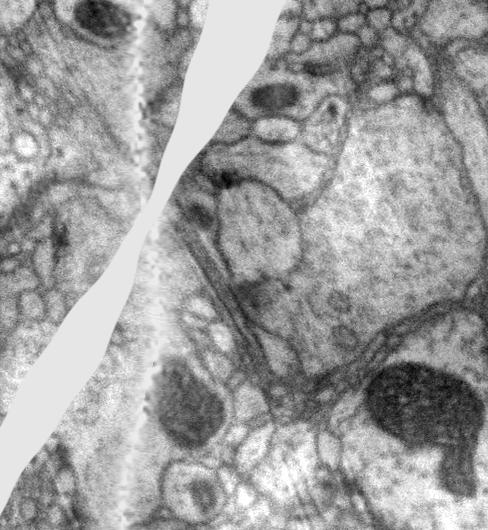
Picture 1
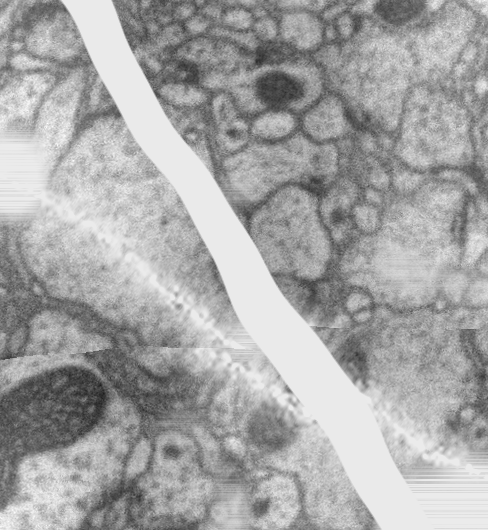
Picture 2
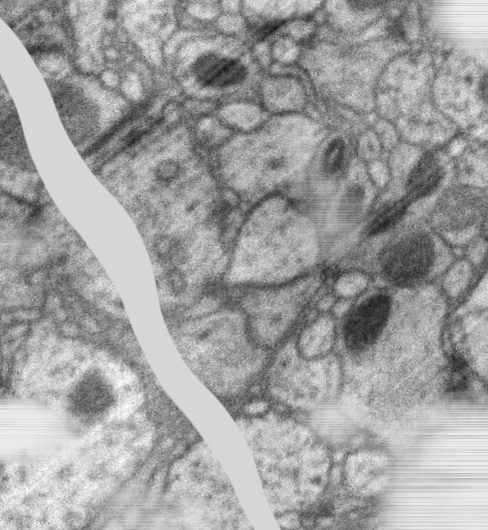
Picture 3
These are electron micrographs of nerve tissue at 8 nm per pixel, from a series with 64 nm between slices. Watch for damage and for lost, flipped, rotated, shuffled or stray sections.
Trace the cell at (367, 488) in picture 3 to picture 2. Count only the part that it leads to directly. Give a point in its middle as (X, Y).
(271, 505)

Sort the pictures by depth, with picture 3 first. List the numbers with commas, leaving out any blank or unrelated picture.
3, 2, 1

